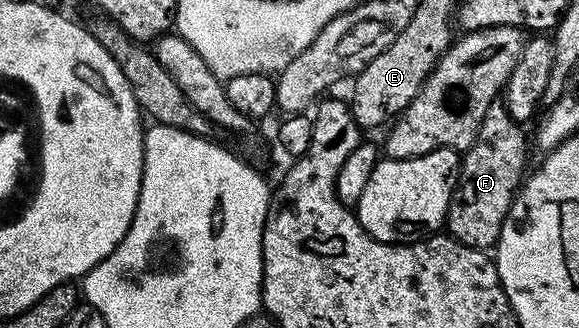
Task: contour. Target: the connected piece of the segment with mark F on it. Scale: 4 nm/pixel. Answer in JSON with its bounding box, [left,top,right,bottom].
[446,103,529,251]

